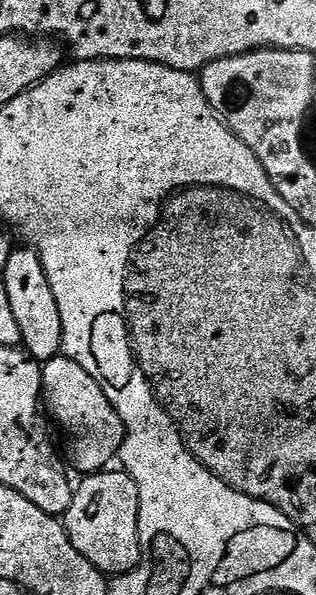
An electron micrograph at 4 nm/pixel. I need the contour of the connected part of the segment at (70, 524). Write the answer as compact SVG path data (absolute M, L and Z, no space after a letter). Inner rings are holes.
M106 470L86 475L82 484L76 485L73 501L68 512L63 517L67 534L71 538L71 546L91 562L106 577L116 578L124 576L126 572L133 572L141 561L141 539L139 538L139 490L124 470Z

